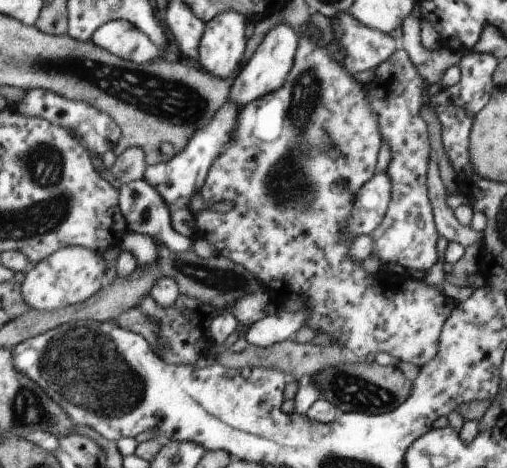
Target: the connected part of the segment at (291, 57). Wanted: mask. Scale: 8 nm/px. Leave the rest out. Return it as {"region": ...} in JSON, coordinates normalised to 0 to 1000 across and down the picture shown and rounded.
{"region":[[[556,47],[536,60],[513,100],[485,135],[473,160],[460,173],[460,186],[452,203],[456,216],[479,235],[485,226],[493,226],[529,201],[540,201],[546,192],[552,192],[570,173],[570,160],[586,132],[588,103],[588,66],[576,56]]]}

